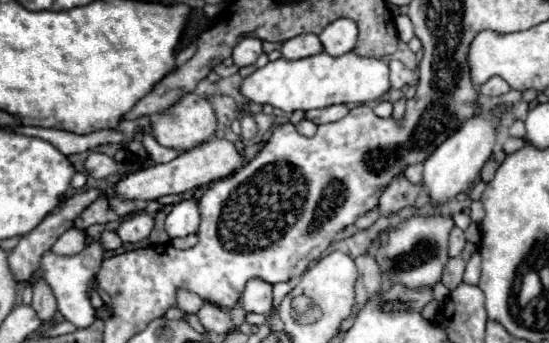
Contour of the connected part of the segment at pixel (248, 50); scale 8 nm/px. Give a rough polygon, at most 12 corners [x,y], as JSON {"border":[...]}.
{"border":[[247,36],[235,46],[239,68],[259,58],[261,40]]}

